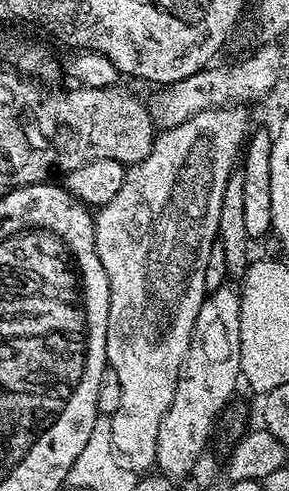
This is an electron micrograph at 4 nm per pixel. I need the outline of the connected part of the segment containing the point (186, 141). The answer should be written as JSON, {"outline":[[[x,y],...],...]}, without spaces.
{"outline":[[[224,107],[221,109],[210,109],[209,111],[201,111],[197,115],[193,115],[193,119],[189,119],[185,123],[181,123],[172,129],[162,130],[155,138],[155,144],[151,146],[149,155],[141,163],[130,166],[127,169],[125,179],[121,183],[121,191],[117,191],[117,195],[113,195],[113,199],[109,199],[109,203],[98,206],[97,212],[94,214],[95,219],[95,246],[97,247],[97,259],[101,259],[101,267],[105,269],[105,275],[109,281],[109,323],[107,324],[107,363],[110,369],[117,371],[117,379],[121,383],[121,403],[117,406],[117,411],[110,414],[111,430],[113,431],[113,447],[119,455],[119,460],[136,475],[143,475],[148,472],[147,468],[155,465],[155,456],[157,455],[157,431],[161,431],[161,419],[165,419],[165,411],[169,411],[169,403],[173,403],[173,391],[177,391],[177,379],[179,372],[183,366],[185,355],[189,351],[189,343],[191,342],[191,332],[193,331],[193,323],[197,323],[197,311],[201,311],[201,303],[207,296],[209,290],[205,287],[205,267],[209,263],[209,255],[213,251],[213,247],[217,243],[219,235],[219,220],[221,219],[221,198],[225,195],[225,183],[229,183],[231,174],[236,172],[237,162],[241,157],[241,150],[244,148],[245,142],[249,136],[249,128],[247,129],[247,112],[243,107]]]}

